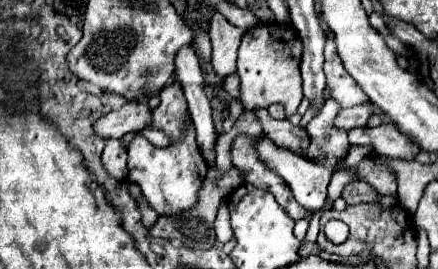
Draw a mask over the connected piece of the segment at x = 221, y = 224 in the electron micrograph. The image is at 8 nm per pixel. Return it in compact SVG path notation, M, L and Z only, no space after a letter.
M222 205L218 209L218 215L216 215L216 221L214 221L214 231L216 231L216 239L224 245L232 239L232 229L230 229L230 213L228 213L228 207Z

